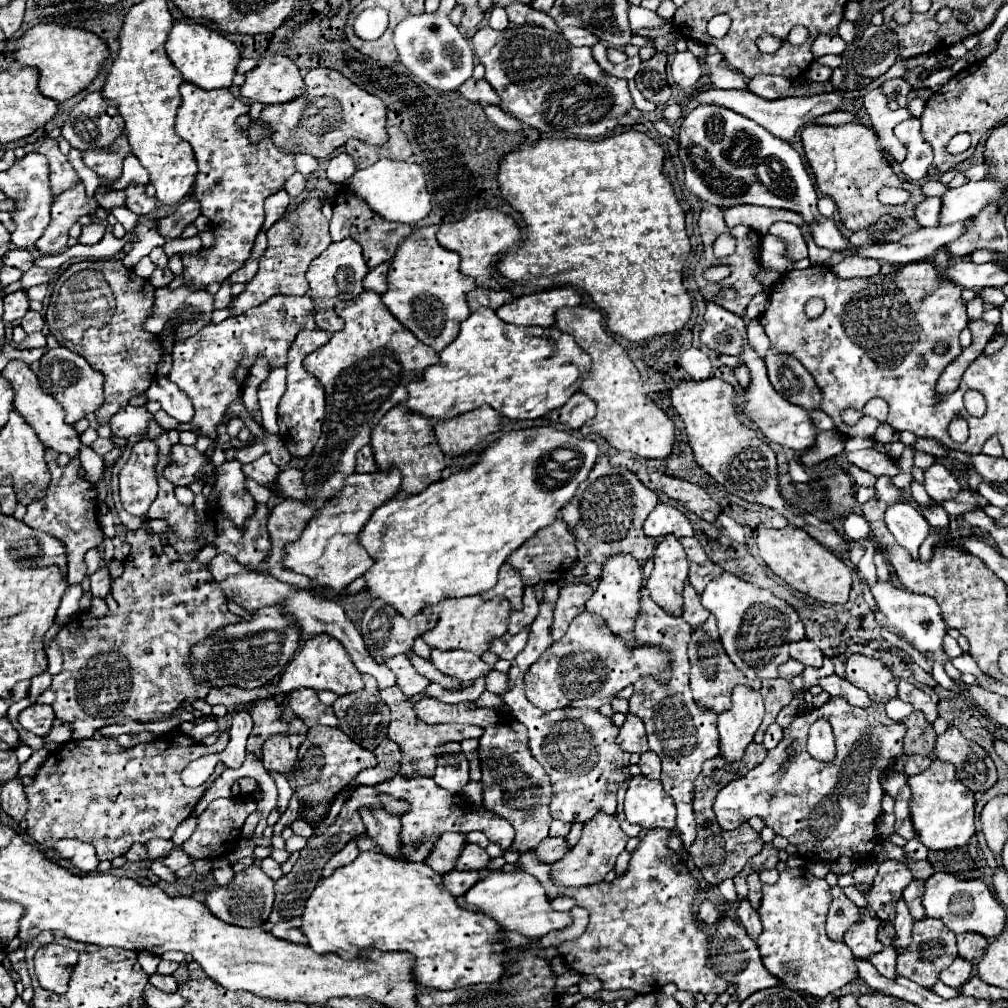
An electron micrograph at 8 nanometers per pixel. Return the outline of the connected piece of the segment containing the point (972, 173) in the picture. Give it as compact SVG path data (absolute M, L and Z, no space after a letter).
M980 163L980 165L974 165L974 167L970 167L968 171L966 171L966 177L970 179L970 181L976 181L976 179L984 179L986 175L988 175L988 171L990 171L990 163Z

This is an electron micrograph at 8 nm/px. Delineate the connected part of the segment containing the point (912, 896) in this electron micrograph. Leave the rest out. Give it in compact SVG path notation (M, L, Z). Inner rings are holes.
M912 879L910 885L902 891L902 897L910 909L910 915L914 919L924 919L924 907L922 907L922 895L924 895L924 879Z

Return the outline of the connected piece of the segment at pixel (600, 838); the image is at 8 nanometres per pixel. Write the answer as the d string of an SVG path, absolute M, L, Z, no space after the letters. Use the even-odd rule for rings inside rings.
M596 813L592 817L592 821L588 821L584 825L582 837L574 845L574 849L552 865L552 881L562 887L582 887L582 885L592 885L592 883L604 881L606 873L616 863L616 857L624 851L626 841L628 841L628 835L620 829L620 823L616 821L614 815Z

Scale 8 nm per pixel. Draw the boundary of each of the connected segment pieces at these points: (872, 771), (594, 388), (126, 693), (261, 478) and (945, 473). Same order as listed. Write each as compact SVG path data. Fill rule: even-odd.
M830 697L822 707L810 709L794 717L792 725L784 729L782 741L768 751L766 759L752 769L748 775L730 781L720 789L714 801L714 813L722 829L736 829L740 823L748 821L750 817L760 817L770 829L774 829L776 835L786 837L792 845L796 845L798 853L812 861L836 861L840 857L850 857L856 861L868 859L874 849L874 837L876 837L876 819L882 813L882 773L890 767L890 763L904 753L902 739L904 739L904 725L898 721L892 721L884 705L878 701L872 701L868 707L854 707L844 697ZM826 717L832 723L834 737L836 737L836 757L830 763L820 763L812 759L806 753L806 735L808 727L820 719Z
M584 305L564 307L556 313L556 327L564 333L570 333L578 345L592 357L590 375L582 383L582 391L590 395L596 405L596 417L582 425L582 435L596 433L604 437L618 451L632 451L648 459L664 459L672 451L674 443L674 423L668 415L646 395L642 377L636 365L630 361L626 351L614 341L614 337L604 329L604 317Z
M144 521L140 529L128 531L126 541L130 543L130 555L124 561L126 569L111 584L111 593L118 604L116 617L108 615L104 619L90 619L88 615L76 615L56 635L56 643L64 657L62 671L52 677L52 685L40 693L36 701L52 705L54 715L74 727L74 739L92 737L96 729L122 719L148 723L170 717L182 701L192 703L194 699L204 699L210 689L208 685L196 685L196 681L192 681L192 675L188 673L188 653L192 651L192 645L210 639L220 627L240 621L238 615L230 613L226 597L212 581L212 573L206 565L196 561L172 561L164 555L164 551L148 551L162 549L162 537L150 533L148 523L150 521Z
M264 455L264 457L248 463L248 465L242 465L242 471L246 477L254 479L256 483L260 483L264 487L270 487L274 483L276 475L280 473L280 469L270 461L268 455Z
M936 463L930 469L926 469L924 477L926 477L926 481L924 481L926 491L936 503L940 503L944 499L956 499L956 495L960 493L960 483L942 463Z

